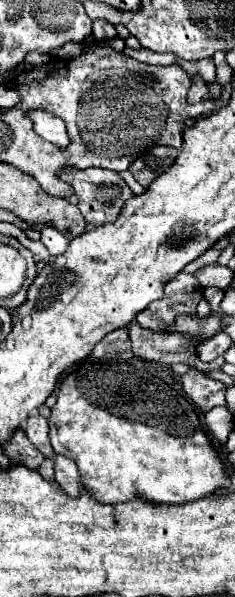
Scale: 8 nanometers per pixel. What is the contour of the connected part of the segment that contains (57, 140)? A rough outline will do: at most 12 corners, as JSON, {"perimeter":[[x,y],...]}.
{"perimeter":[[30,113],[34,131],[58,147],[68,145],[64,121],[44,113]]}

